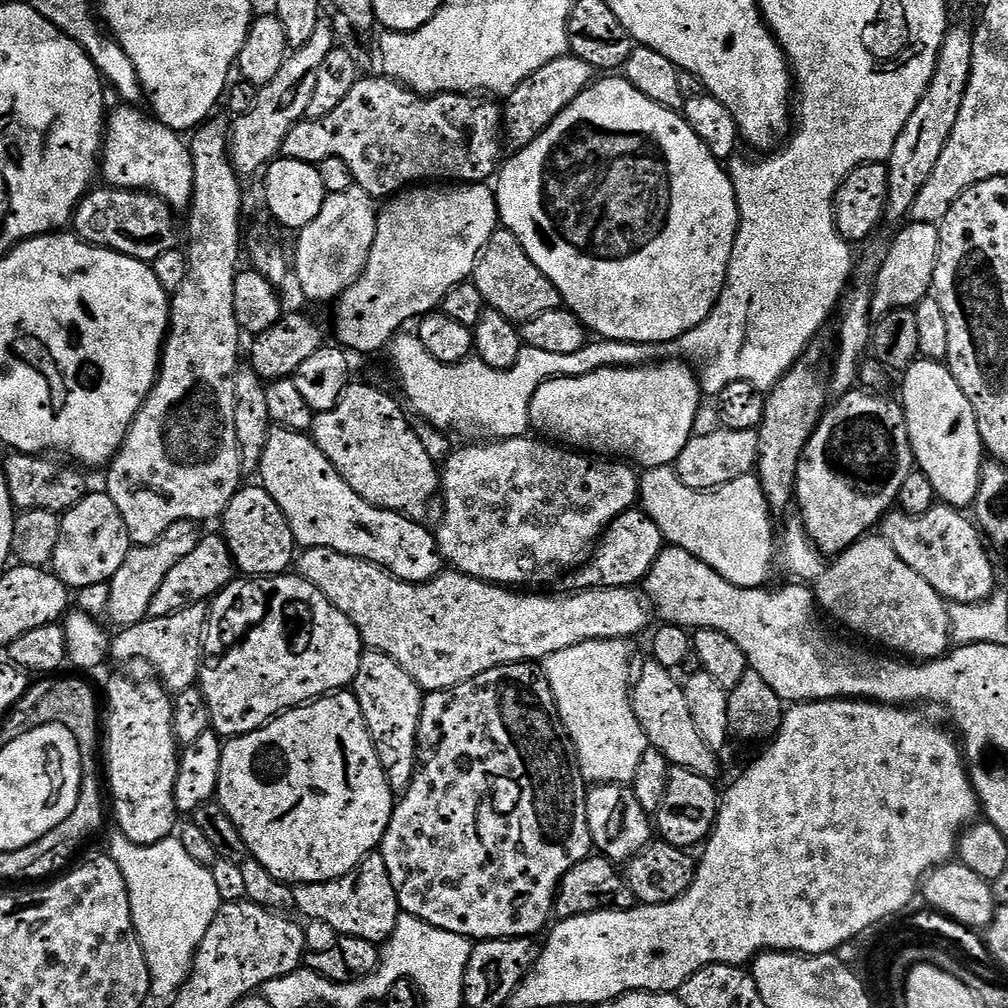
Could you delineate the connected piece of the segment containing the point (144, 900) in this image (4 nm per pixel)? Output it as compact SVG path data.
M119 834L113 836L106 852L126 878L132 921L150 970L151 995L171 1001L192 971L198 946L220 909L214 874L211 867L194 862L178 838L135 844Z

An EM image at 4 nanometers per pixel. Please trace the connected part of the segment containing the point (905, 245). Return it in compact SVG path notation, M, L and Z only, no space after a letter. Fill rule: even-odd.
M908 222L892 240L888 253L883 253L876 282L872 286L871 311L877 317L884 316L899 308L915 309L923 296L929 295L940 253L940 229L934 224ZM908 224L908 225L907 225Z

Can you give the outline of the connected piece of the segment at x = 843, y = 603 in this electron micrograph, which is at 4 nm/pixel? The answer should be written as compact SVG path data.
M879 534L865 536L863 540L858 541L856 544L851 544L845 552L841 552L839 556L835 557L825 567L823 574L814 582L814 595L821 613L827 614L829 612L842 627L849 628L850 631L857 632L858 635L865 636L866 639L873 640L876 644L881 644L884 647L881 649L887 650L897 657L911 658L916 662L938 660L949 651L952 644L952 623L948 617L949 605L946 603L944 597L936 593L934 586L930 586L930 582L926 582L926 578L922 578L922 574L917 574L915 570L910 570L910 566L906 566L906 562L902 562L902 558L898 558L898 554L894 554L894 546L890 546L890 542L886 542L883 536Z

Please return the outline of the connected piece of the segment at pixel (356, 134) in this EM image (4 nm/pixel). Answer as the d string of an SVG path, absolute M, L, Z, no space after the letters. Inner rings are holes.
M383 74L377 76L365 75L357 80L354 90L346 94L345 100L338 105L335 110L330 110L326 118L321 120L309 120L307 118L300 121L299 124L286 134L286 142L282 142L280 147L283 159L297 160L307 164L320 165L326 158L342 158L346 166L350 166L354 177L355 187L366 190L373 198L391 198L421 182L459 182L461 184L482 184L491 181L497 175L498 169L502 164L502 155L500 156L500 136L502 140L502 108L495 99L489 98L484 94L465 94L463 92L442 92L439 96L421 96L419 92L413 92L412 89L404 87L396 80L389 80Z

